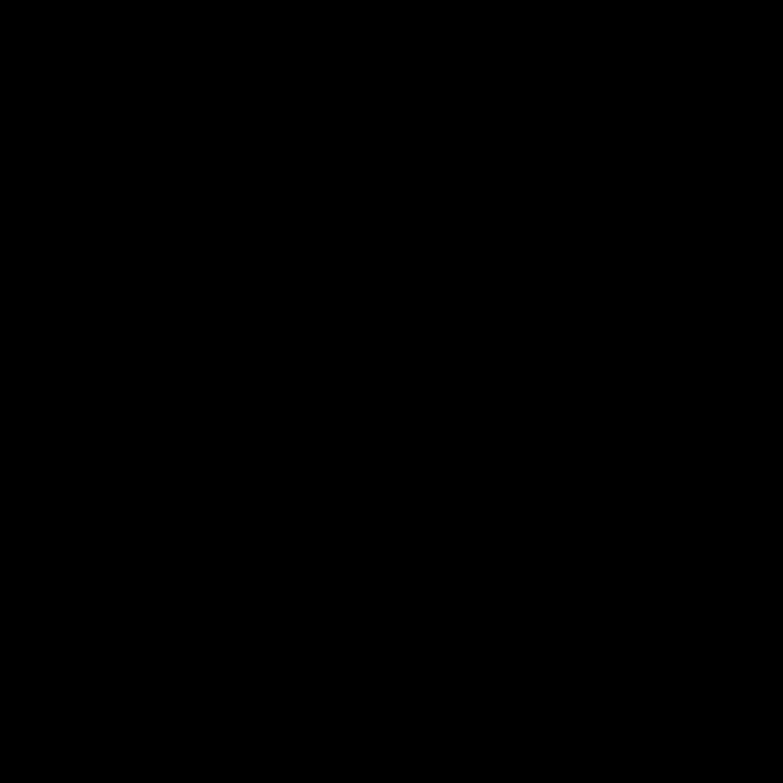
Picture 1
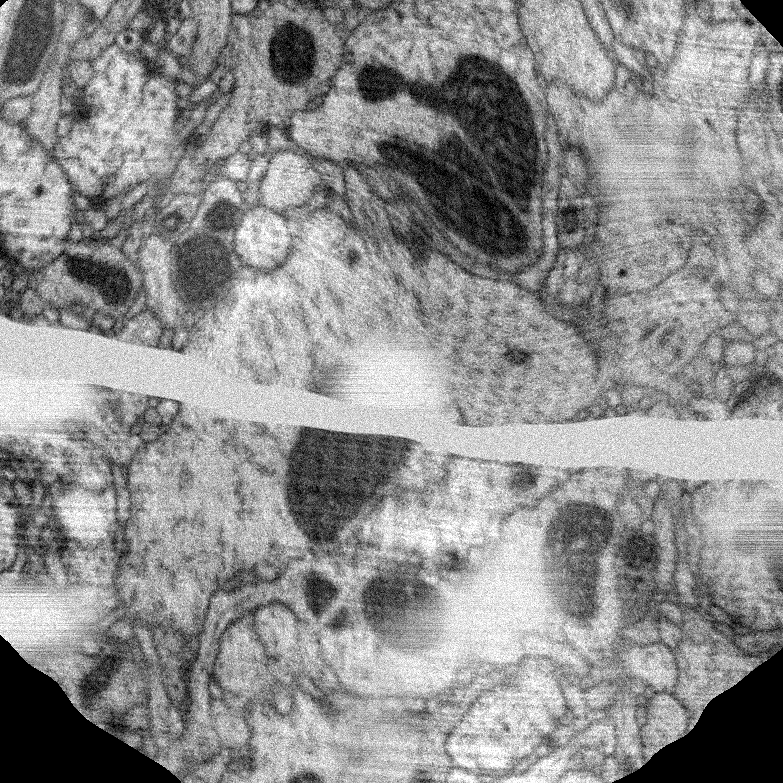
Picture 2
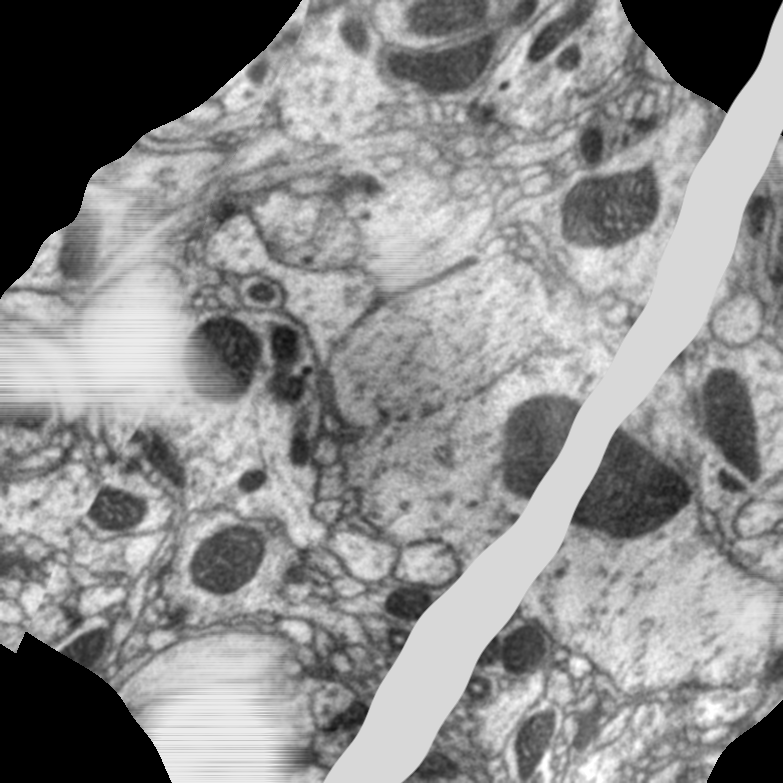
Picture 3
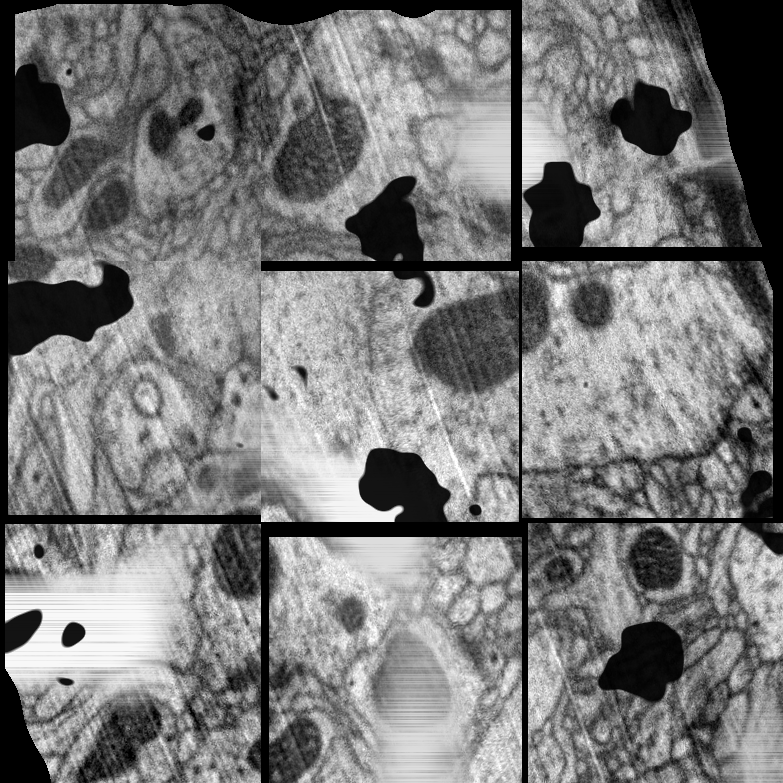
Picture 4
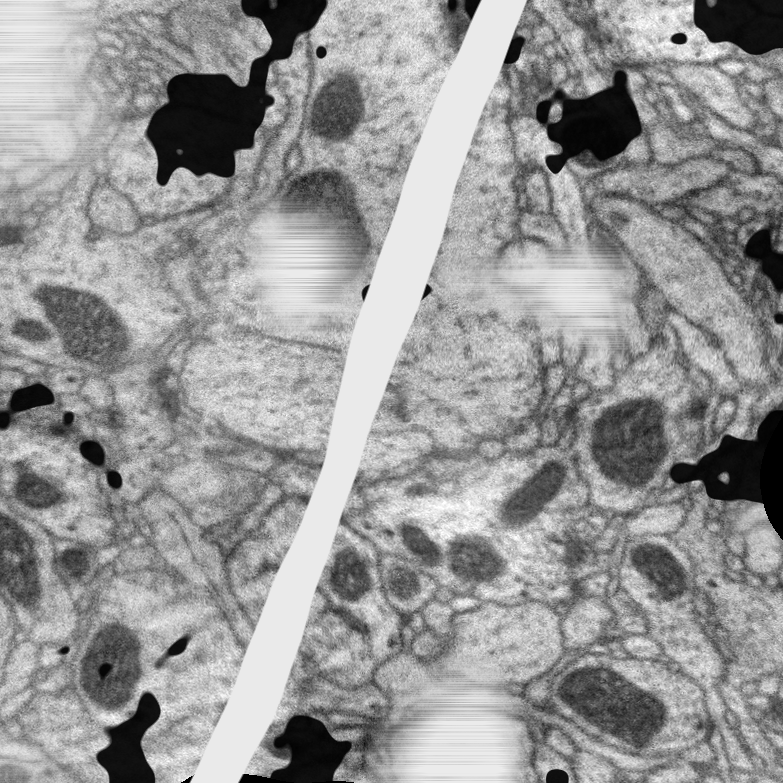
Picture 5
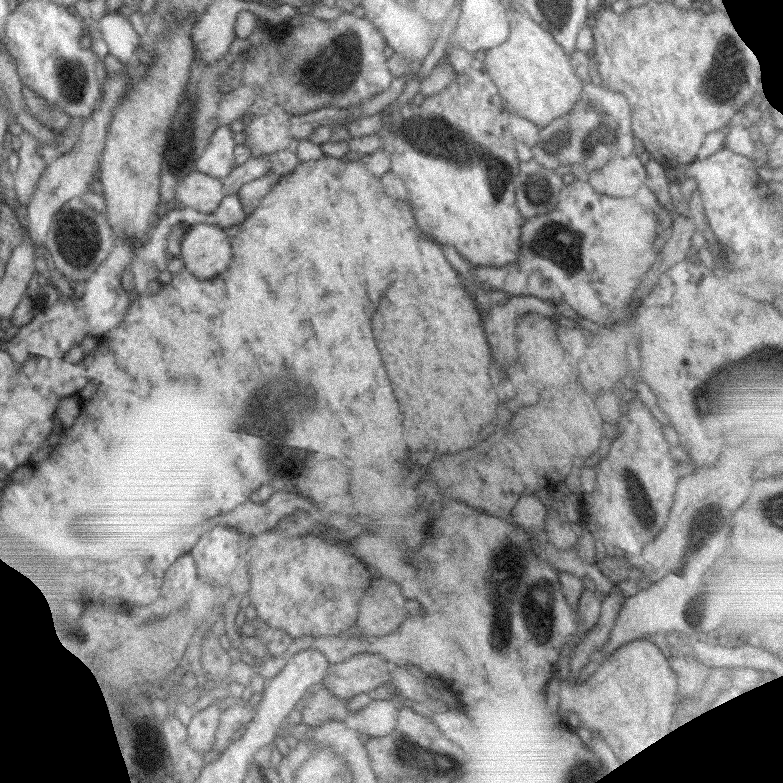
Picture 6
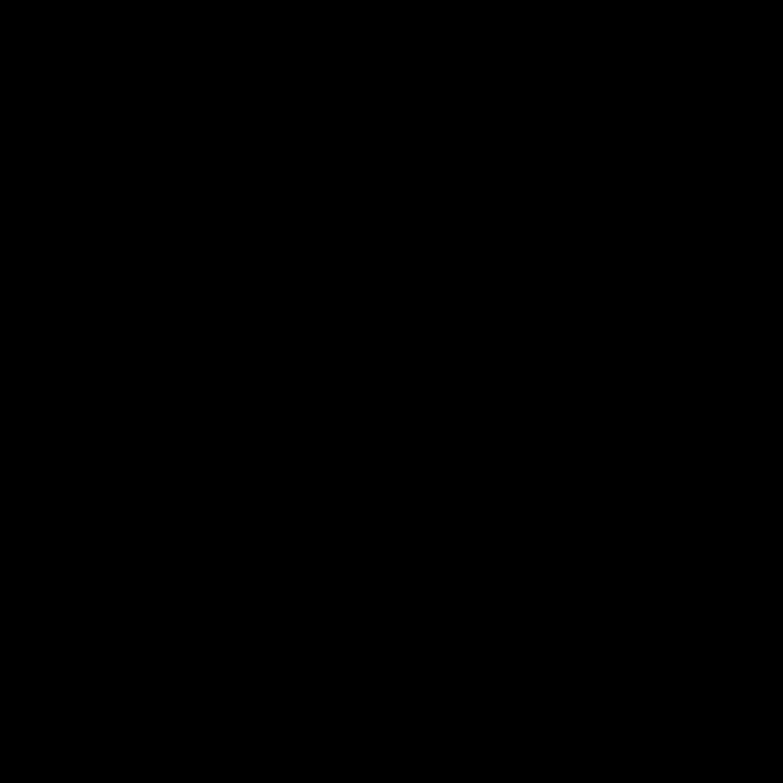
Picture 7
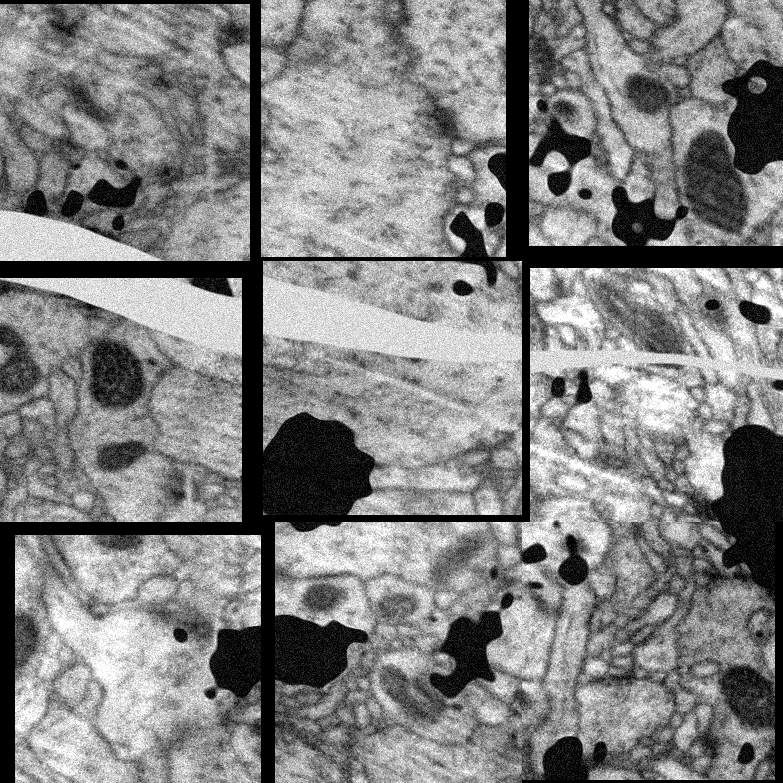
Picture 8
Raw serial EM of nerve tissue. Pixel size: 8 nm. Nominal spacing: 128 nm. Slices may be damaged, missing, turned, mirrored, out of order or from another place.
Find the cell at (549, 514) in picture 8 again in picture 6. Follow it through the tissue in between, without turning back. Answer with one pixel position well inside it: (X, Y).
(408, 31)

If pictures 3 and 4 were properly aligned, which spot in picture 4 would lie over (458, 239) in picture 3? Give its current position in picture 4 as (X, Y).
(240, 282)

